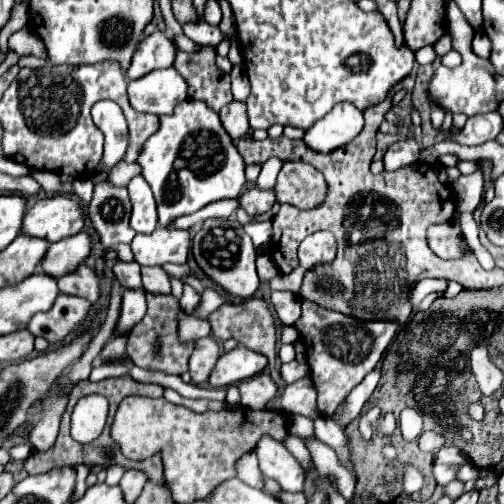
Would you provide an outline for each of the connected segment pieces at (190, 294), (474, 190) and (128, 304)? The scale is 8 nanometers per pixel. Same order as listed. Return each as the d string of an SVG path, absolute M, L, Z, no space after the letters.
M184 284L184 294L182 294L182 298L180 298L180 308L182 308L186 314L192 314L194 308L196 308L196 304L198 304L198 300L200 300L200 296L198 296L188 284Z
M482 170L470 174L470 176L460 176L454 184L452 184L452 190L456 194L456 208L460 212L474 212L480 198L482 198L482 192L484 192L484 176L482 176Z
M124 290L122 292L122 304L120 304L120 316L114 328L114 336L124 336L132 330L136 322L142 320L146 314L146 302L144 302L144 290Z

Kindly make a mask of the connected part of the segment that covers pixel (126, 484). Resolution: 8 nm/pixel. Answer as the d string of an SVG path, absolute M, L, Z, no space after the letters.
M126 470L124 476L122 476L122 480L120 480L120 488L124 492L124 498L128 502L134 502L140 496L146 480L148 478L146 478L146 474L142 470Z

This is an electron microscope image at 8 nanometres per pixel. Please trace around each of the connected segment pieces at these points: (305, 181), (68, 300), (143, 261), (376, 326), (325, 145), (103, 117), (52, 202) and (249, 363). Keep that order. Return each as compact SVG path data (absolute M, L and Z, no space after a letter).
M284 162L282 170L278 174L276 186L284 186L284 178L290 176L290 192L288 194L276 194L276 200L288 202L296 208L308 210L318 206L324 200L326 194L326 181L323 174L320 174L314 166L304 164L304 162Z
M60 294L56 304L48 312L32 316L26 328L34 336L46 338L50 344L64 342L66 336L70 336L84 324L84 320L88 318L90 306L92 304L86 298Z
M158 226L154 234L136 234L132 240L132 252L140 266L162 266L166 262L186 264L190 234L186 230L164 230Z
M304 300L302 316L294 326L306 344L306 360L316 386L318 410L323 416L331 416L350 390L380 362L400 324L396 320L358 320Z
M344 102L340 106L334 106L332 112L328 112L322 120L318 120L310 130L304 134L304 142L308 148L330 154L338 146L344 146L352 142L364 126L362 112L356 110L352 104Z
M102 100L92 106L92 120L104 134L104 154L92 176L92 182L104 182L110 176L110 170L122 162L128 150L128 124L120 106L112 100Z
M50 196L38 200L28 208L22 232L46 242L58 242L62 238L74 236L84 228L84 208L80 202L68 196Z
M238 346L226 354L222 354L208 378L214 388L228 388L232 384L244 382L248 378L258 376L268 366L268 358L244 346Z

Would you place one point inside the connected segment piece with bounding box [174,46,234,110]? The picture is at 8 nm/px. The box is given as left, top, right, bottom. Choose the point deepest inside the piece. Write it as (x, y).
(206, 81)

